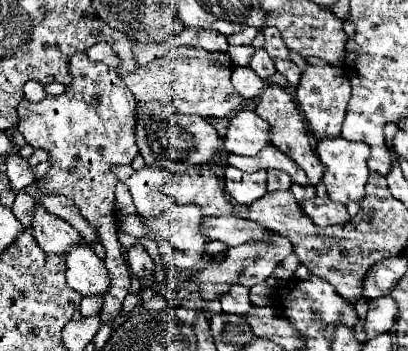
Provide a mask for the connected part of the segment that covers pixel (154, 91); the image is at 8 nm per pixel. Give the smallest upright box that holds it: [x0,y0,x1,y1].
[116,47,244,117]

